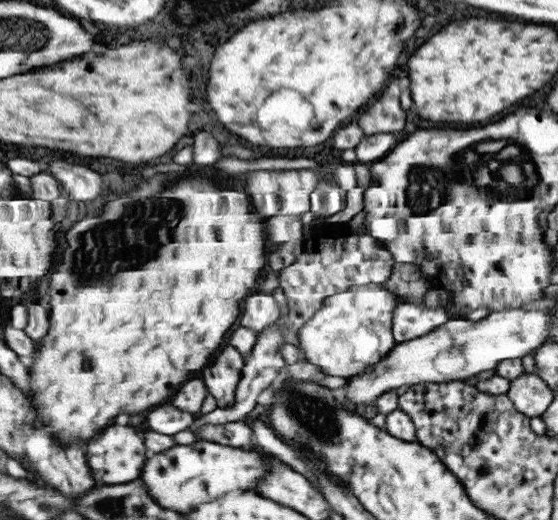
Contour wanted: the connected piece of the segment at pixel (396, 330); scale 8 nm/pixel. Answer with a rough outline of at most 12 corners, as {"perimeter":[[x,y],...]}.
{"perimeter":[[400,296],[393,318],[397,343],[419,338],[452,317]]}

